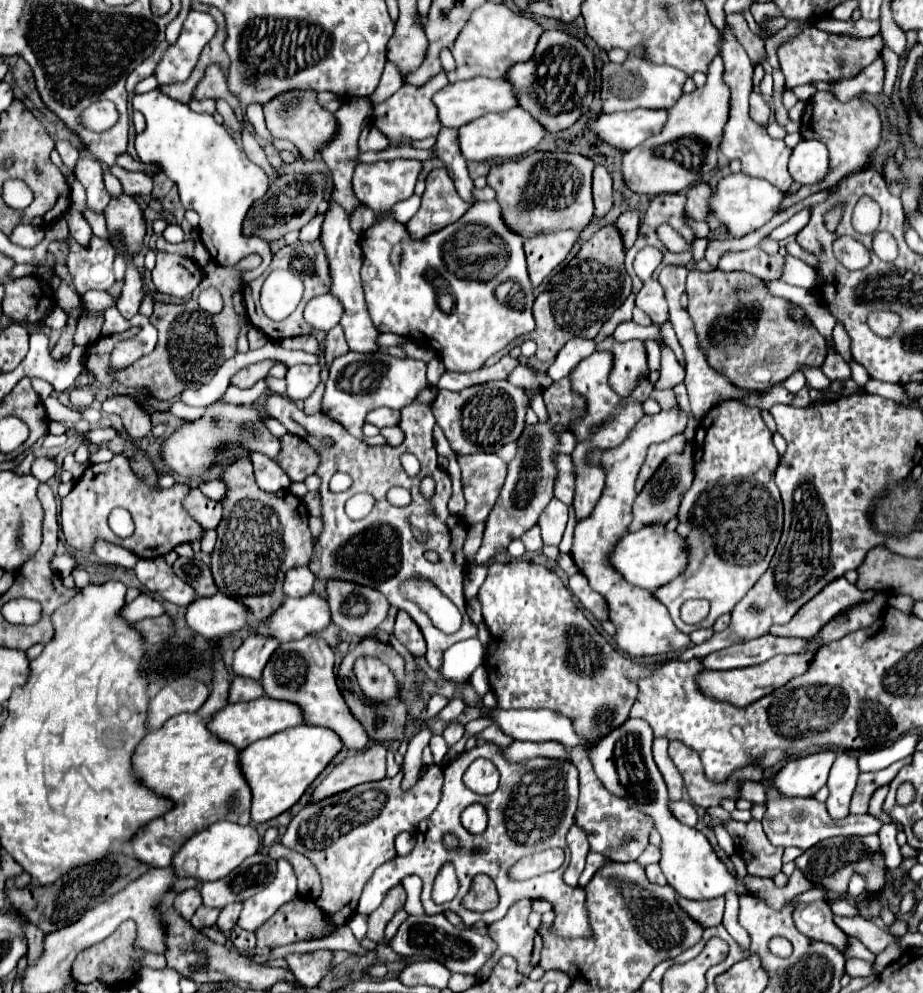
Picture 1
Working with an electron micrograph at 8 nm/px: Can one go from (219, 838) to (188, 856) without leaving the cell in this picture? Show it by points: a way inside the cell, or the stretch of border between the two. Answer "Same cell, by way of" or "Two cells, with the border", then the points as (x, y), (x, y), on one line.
Same cell, by way of (203, 847)

